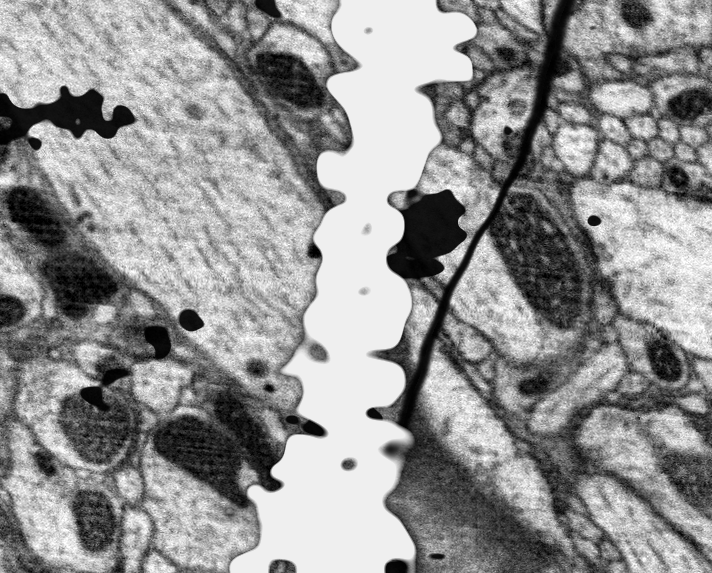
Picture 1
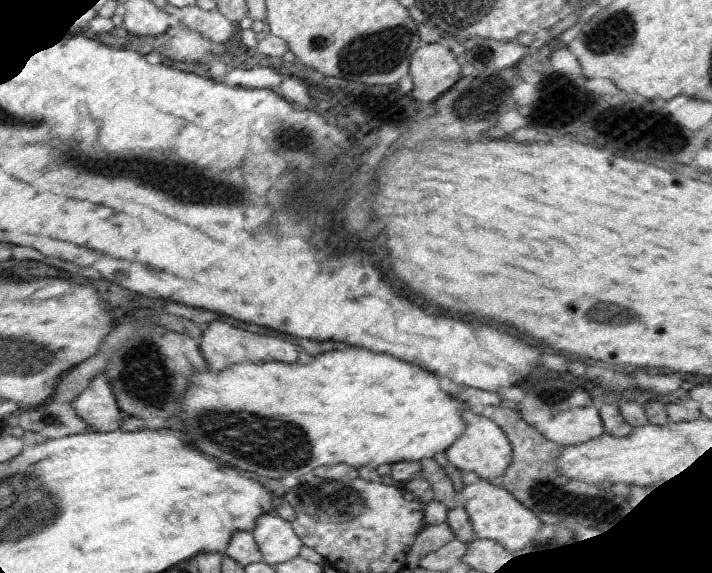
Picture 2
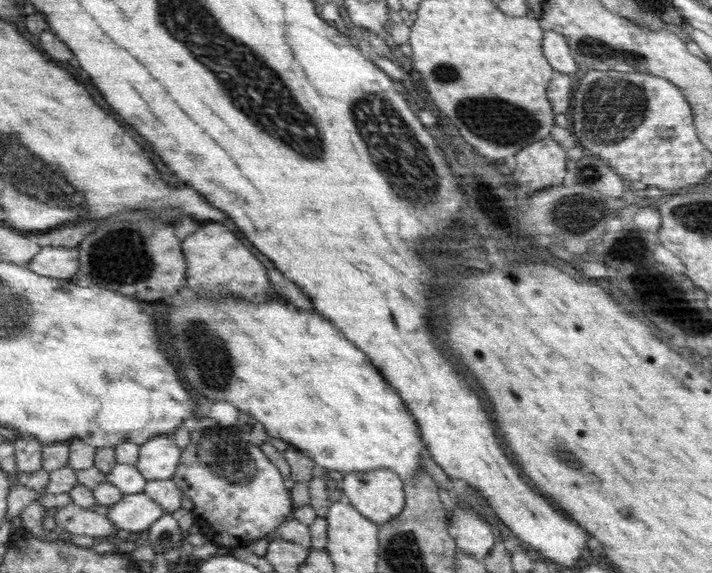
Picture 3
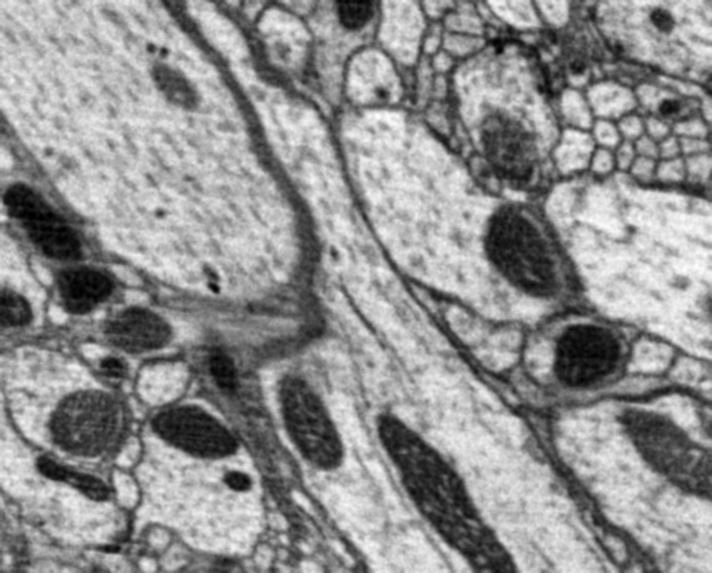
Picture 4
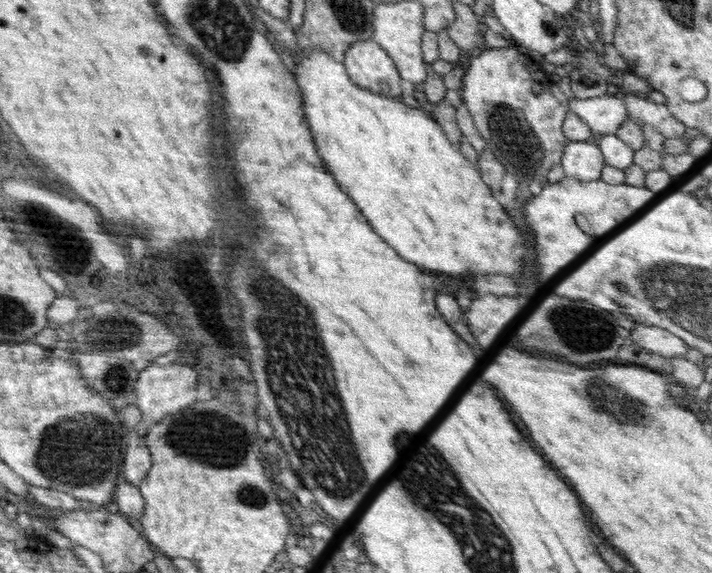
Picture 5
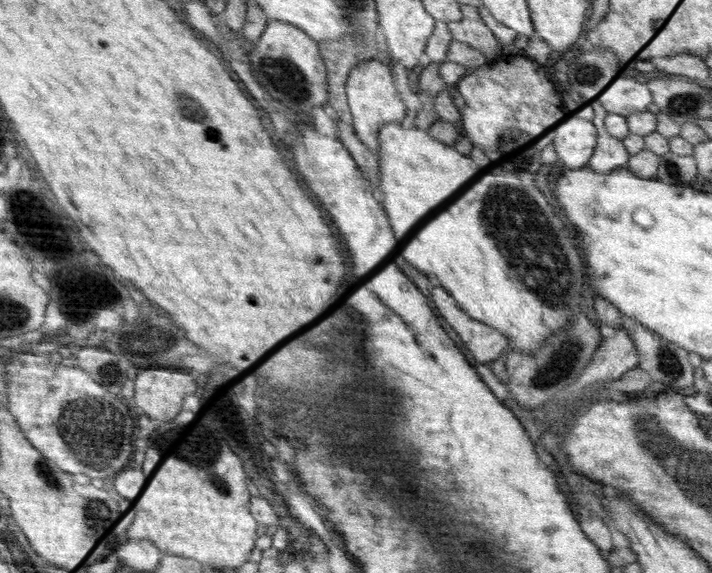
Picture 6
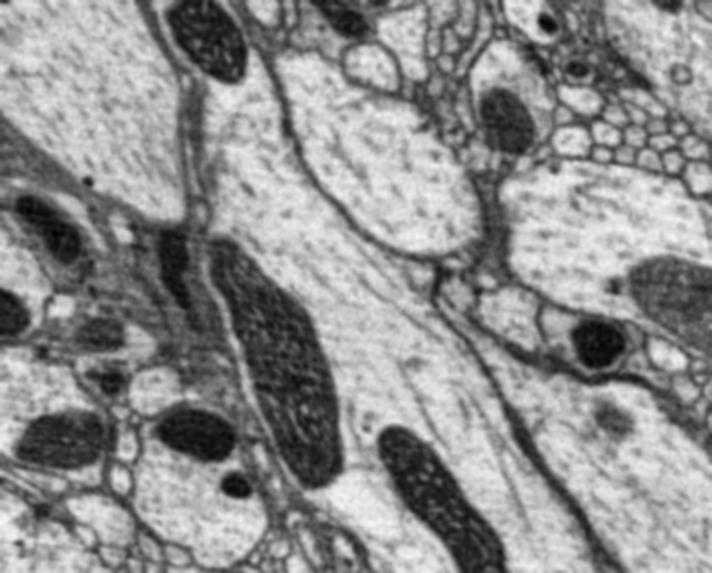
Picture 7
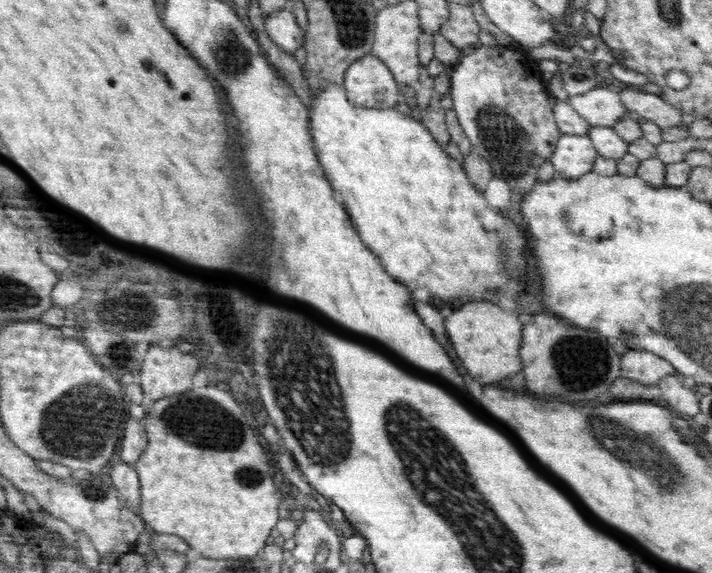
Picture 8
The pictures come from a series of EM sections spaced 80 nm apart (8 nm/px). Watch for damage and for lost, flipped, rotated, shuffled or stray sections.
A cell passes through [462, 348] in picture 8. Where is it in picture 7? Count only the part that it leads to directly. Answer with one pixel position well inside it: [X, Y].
[513, 314]

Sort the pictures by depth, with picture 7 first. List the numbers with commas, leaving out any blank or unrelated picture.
7, 5, 8, 3, 4, 2, 6, 1

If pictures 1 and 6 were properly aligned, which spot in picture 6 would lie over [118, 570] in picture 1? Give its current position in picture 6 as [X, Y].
[105, 562]

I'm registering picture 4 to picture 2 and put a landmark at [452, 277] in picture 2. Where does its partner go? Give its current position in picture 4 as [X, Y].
[280, 217]

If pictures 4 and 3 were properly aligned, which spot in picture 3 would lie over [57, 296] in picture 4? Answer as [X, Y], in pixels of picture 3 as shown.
[652, 236]

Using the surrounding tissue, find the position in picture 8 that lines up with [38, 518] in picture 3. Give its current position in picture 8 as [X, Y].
[704, 120]

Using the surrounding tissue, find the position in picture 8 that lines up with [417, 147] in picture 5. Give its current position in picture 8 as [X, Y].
[405, 150]

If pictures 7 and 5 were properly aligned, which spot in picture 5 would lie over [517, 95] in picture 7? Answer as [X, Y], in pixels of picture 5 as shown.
[520, 107]

